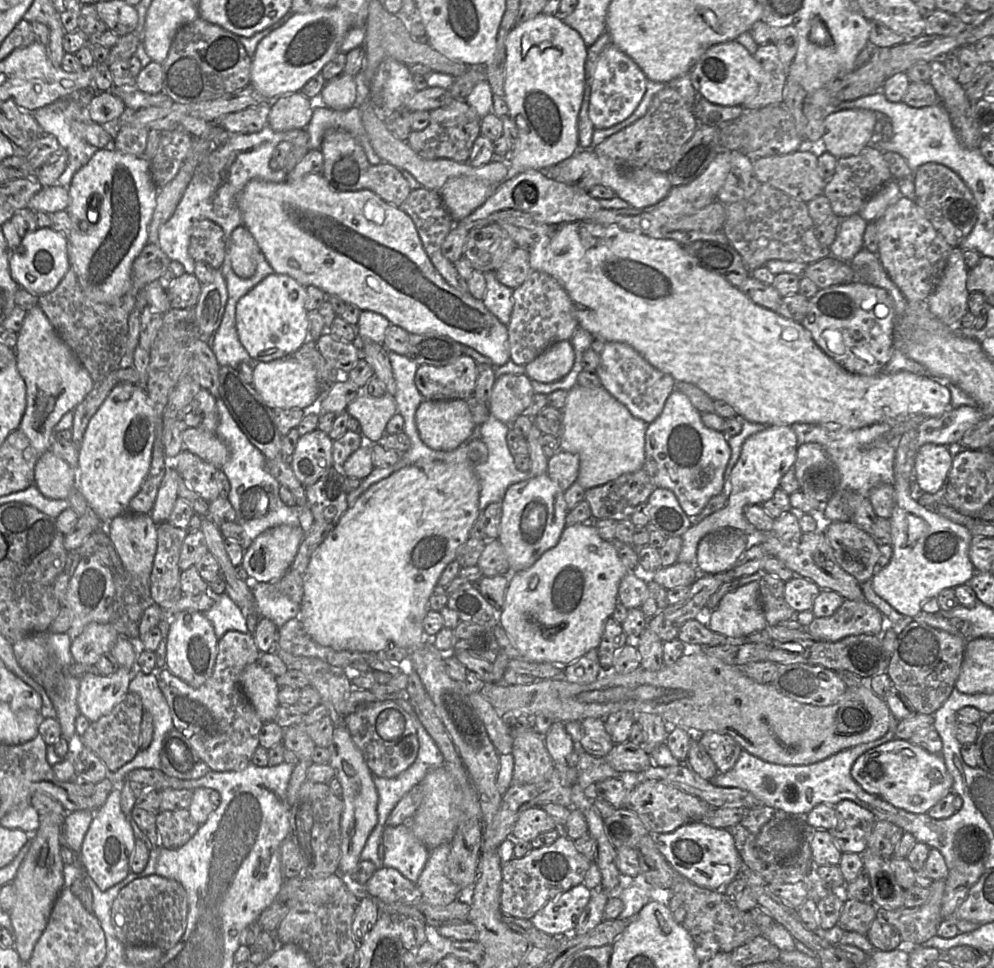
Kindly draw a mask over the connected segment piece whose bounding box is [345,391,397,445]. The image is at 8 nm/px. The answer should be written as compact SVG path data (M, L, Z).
M362 391L345 410L359 421L362 436L365 436L368 444L371 445L386 434L386 425L397 412L397 404L394 395L389 393L373 397Z

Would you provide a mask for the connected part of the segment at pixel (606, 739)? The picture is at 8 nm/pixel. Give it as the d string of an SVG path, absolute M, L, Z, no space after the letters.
M586 718L580 722L579 748L595 757L604 757L614 747L602 718Z

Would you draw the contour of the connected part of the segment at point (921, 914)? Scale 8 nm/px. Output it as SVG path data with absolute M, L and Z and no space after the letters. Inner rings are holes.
M945 879L934 880L928 887L928 900L914 908L902 907L895 910L879 909L878 917L883 917L899 931L902 941L922 945L937 933L941 917Z

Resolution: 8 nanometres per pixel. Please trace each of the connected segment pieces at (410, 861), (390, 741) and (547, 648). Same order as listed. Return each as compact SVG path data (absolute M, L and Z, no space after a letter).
M410 821L397 826L386 825L381 843L384 845L384 866L396 869L416 883L428 860L430 850L413 835Z
M375 701L344 718L353 742L361 750L374 776L394 778L408 769L419 751L417 730L412 717L395 701Z
M590 522L566 526L560 536L558 543L554 547L544 552L530 568L510 574L505 593L504 606L497 614L498 622L505 630L512 645L519 651L525 661L535 663L551 663L560 666L566 666L576 661L580 657L589 654L590 652L596 652L596 649L601 642L605 622L612 616L618 603L620 582L627 572L628 569L620 560L611 542L603 540Z

